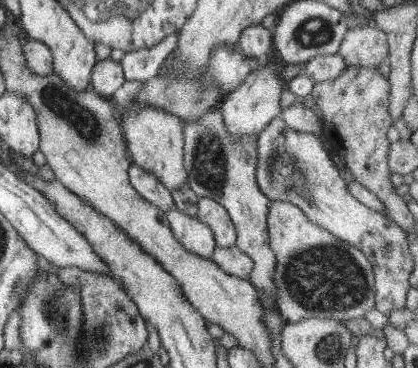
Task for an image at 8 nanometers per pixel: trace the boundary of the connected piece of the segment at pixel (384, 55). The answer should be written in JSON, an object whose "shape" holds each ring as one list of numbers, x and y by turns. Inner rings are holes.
{"shape":[[365,25,348,29,340,42,338,53,347,65,378,67,387,61,390,53,387,35,376,25]]}

